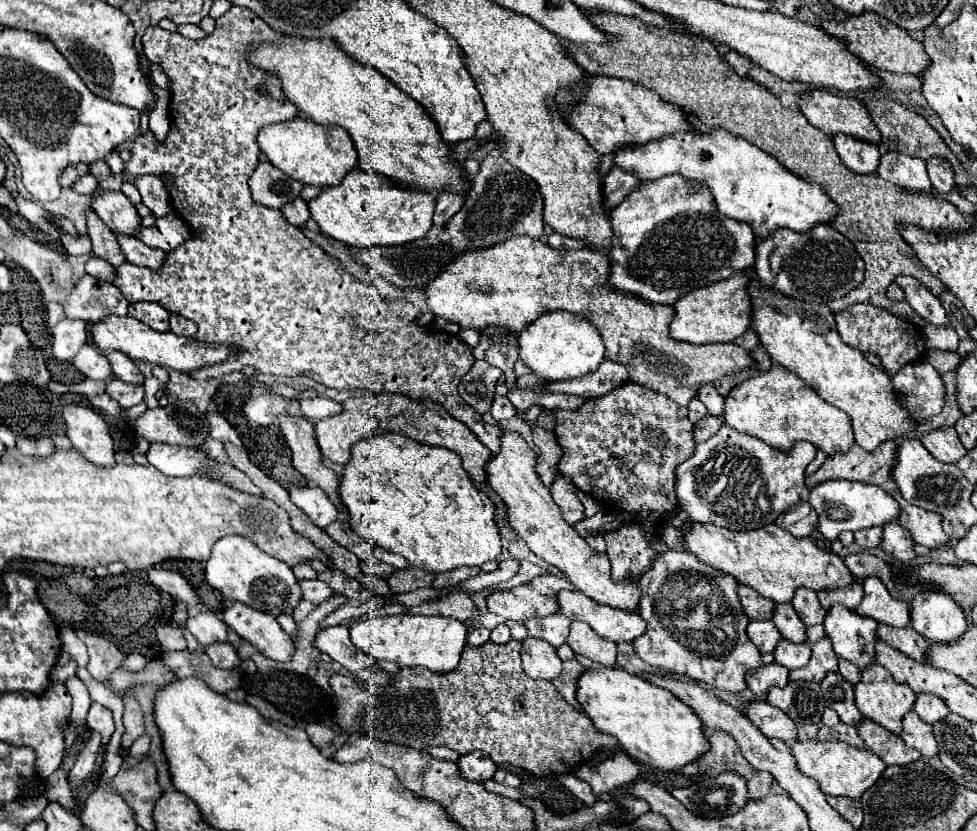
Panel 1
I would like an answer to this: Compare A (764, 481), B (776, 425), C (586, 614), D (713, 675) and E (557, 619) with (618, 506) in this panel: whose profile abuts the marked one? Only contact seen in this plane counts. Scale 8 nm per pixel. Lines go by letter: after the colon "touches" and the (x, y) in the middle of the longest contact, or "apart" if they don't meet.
A: touches (674, 475)
B: apart
C: apart
D: touches (650, 566)
E: apart

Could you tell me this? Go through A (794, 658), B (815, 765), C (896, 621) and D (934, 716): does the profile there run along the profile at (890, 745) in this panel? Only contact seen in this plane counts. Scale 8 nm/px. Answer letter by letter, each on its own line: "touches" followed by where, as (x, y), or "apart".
A: apart
B: touches (877, 755)
C: apart
D: apart

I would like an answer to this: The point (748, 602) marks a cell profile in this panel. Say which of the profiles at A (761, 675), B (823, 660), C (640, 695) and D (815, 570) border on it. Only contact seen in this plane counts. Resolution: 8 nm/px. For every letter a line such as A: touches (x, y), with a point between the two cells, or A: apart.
A: apart
B: apart
C: apart
D: touches (759, 593)

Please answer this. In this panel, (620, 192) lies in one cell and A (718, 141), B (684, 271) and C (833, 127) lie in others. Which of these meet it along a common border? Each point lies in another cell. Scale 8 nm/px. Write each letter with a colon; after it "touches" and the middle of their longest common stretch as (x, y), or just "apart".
A: touches (629, 171)
B: touches (627, 194)
C: apart

